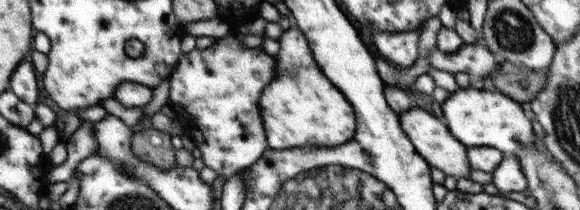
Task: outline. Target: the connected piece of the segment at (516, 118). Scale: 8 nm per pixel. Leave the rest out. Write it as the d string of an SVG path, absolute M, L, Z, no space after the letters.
M470 86L459 88L440 107L447 120L445 126L465 148L487 146L501 151L503 155L517 155L535 141L531 120L525 116L521 103L499 90L491 92Z

